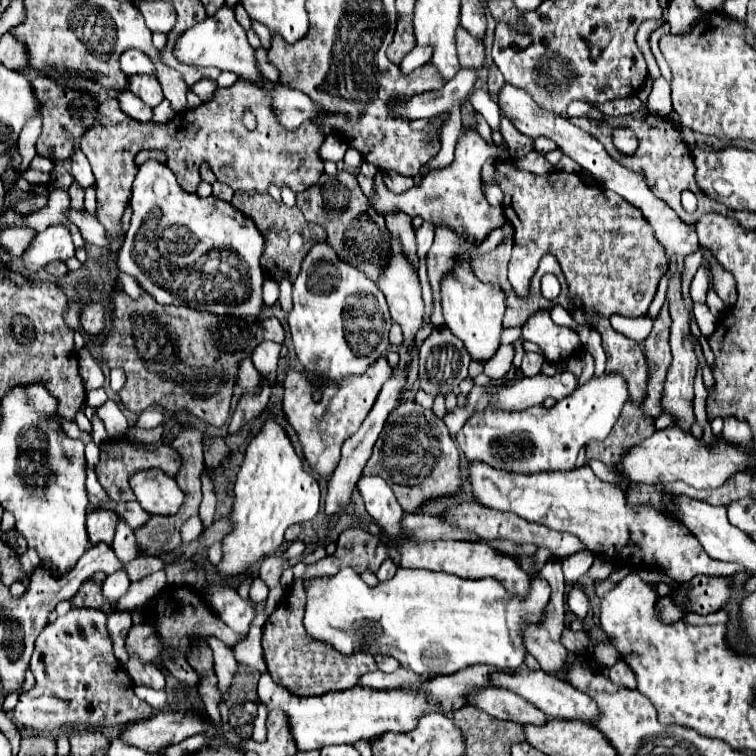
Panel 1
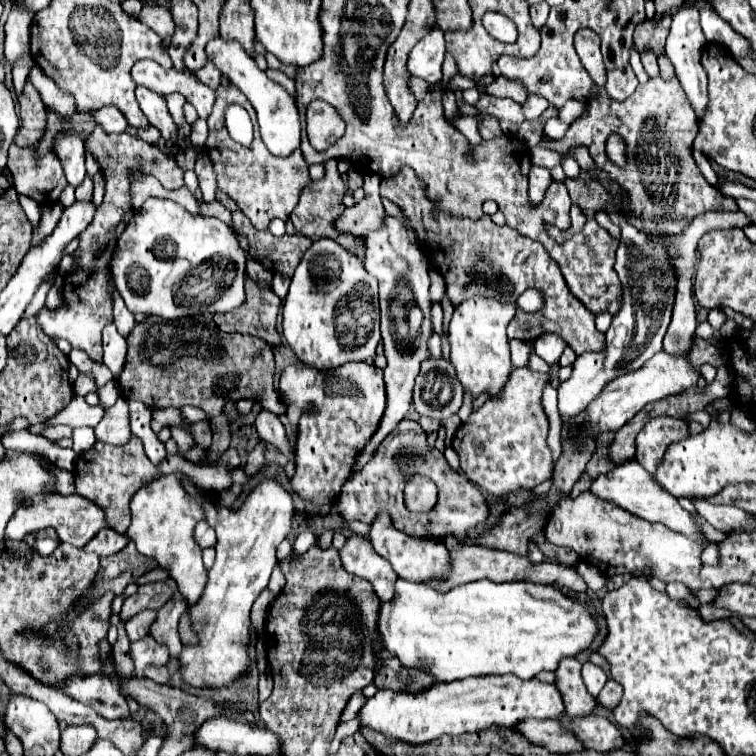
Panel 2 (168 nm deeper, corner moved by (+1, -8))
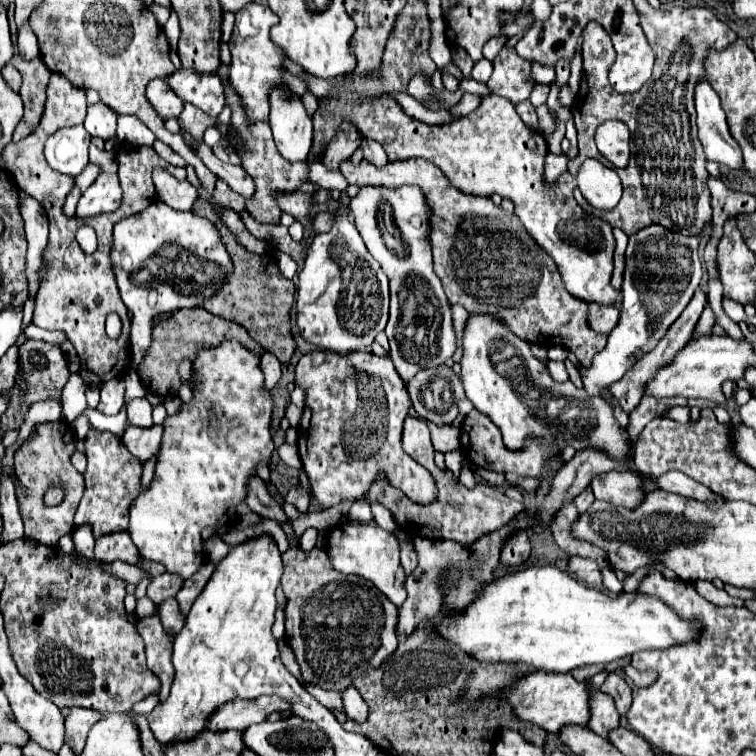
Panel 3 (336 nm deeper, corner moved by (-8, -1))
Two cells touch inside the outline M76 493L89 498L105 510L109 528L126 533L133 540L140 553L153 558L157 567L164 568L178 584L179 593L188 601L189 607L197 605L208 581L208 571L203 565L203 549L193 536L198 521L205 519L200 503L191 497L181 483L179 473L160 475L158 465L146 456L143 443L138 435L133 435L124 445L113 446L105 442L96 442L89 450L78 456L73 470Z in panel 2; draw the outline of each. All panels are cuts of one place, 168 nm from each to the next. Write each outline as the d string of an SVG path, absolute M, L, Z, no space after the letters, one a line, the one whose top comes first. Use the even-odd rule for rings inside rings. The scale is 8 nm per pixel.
M133 435L124 445L113 446L105 442L96 442L89 450L78 456L73 470L76 493L89 498L105 510L109 528L124 534L131 523L130 502L137 490L161 477L158 465L146 456L143 443L138 435Z
M179 473L161 475L137 490L130 502L131 523L125 532L140 553L153 558L157 567L164 568L178 584L179 593L189 607L197 605L208 581L203 565L203 549L193 536L198 521L205 519L200 503L191 497L181 483Z

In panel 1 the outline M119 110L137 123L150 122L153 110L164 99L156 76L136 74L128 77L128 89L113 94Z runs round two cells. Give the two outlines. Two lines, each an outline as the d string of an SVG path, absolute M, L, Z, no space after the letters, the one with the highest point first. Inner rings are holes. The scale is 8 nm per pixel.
M136 74L128 77L128 89L139 97L146 106L154 109L164 99L163 90L156 76Z
M129 89L123 92L115 92L113 94L119 104L119 110L124 112L128 118L136 120L137 123L150 122L153 110L150 106L146 106L139 97L132 94Z

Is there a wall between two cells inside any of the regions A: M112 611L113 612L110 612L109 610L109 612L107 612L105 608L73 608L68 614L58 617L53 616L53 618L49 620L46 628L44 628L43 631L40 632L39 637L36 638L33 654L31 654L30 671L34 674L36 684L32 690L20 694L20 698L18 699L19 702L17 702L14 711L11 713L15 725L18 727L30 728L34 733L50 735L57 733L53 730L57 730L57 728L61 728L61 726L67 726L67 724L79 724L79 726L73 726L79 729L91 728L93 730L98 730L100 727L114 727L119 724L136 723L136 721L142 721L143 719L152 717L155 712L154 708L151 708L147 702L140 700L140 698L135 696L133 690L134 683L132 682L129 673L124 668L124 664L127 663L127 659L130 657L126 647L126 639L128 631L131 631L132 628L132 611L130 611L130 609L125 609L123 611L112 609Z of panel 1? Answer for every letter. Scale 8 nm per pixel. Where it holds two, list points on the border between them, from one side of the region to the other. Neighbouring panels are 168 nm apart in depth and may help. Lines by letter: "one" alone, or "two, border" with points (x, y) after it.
A: two, border (107, 612), (106, 630), (110, 637), (113, 654), (123, 665)

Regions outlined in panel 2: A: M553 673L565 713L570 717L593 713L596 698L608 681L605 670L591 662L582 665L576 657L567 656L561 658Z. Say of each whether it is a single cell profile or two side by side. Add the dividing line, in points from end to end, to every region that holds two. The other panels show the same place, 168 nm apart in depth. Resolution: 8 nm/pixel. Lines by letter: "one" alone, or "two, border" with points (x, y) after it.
A: two, border (582, 665), (580, 669), (581, 679), (585, 687), (596, 697)

